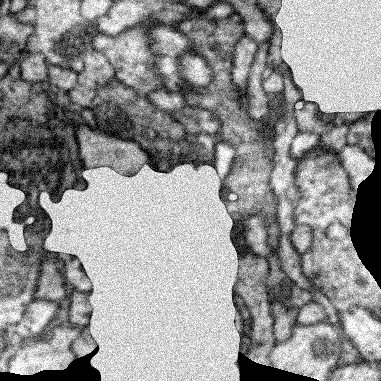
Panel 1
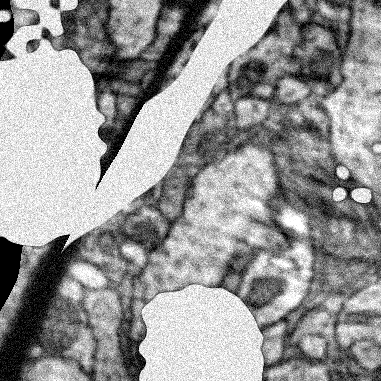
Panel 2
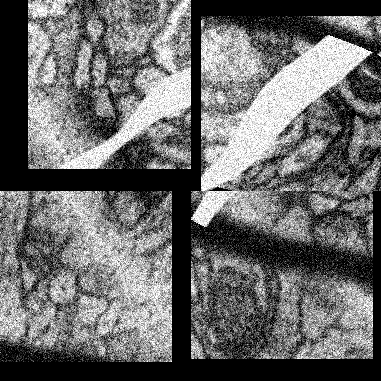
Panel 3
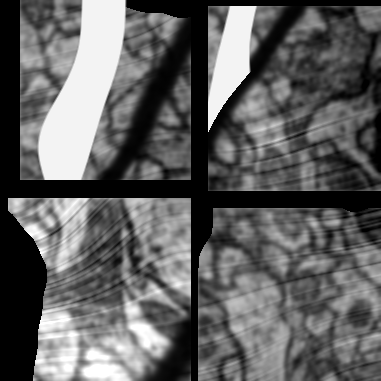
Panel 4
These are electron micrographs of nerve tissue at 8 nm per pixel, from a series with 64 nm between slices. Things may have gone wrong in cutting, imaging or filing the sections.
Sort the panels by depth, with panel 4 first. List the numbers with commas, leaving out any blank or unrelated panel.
4, 2, 3, 1

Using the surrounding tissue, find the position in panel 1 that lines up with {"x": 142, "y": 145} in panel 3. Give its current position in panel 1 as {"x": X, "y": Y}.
{"x": 284, "y": 128}

